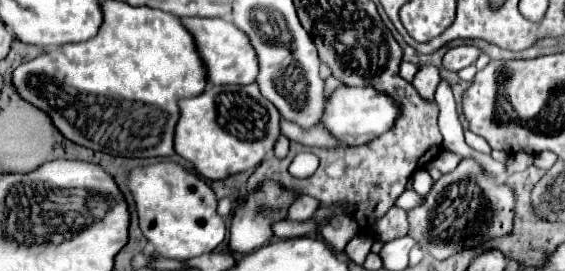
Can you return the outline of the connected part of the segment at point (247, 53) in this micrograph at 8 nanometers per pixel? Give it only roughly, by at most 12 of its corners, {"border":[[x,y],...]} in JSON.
{"border":[[223,18],[181,22],[209,84],[253,84],[259,60]]}

